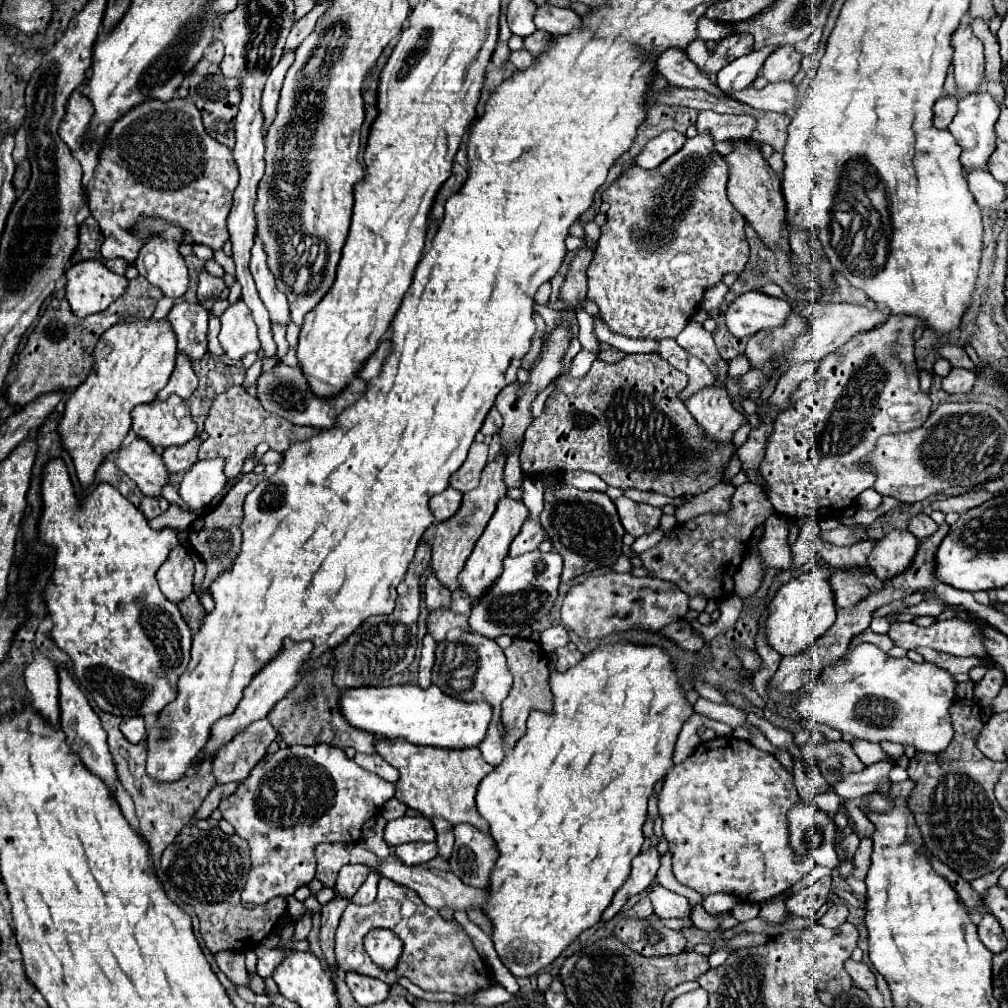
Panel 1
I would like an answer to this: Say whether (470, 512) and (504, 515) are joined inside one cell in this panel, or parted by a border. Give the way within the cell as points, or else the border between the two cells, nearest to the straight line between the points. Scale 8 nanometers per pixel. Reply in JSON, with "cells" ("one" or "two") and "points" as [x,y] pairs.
{"cells":"two","points":[[463,566],[465,566],[467,558],[471,555],[477,540],[485,531],[488,521],[493,517],[499,500],[507,495]]}

